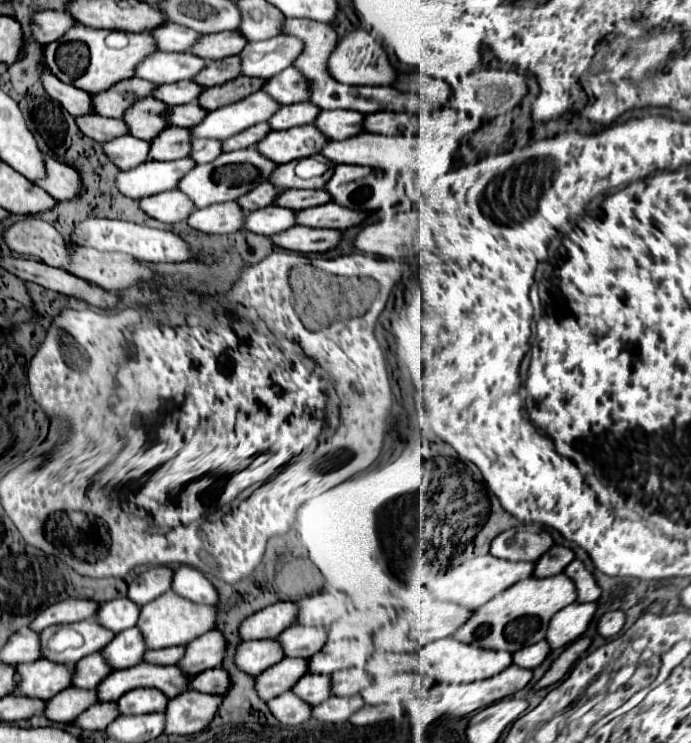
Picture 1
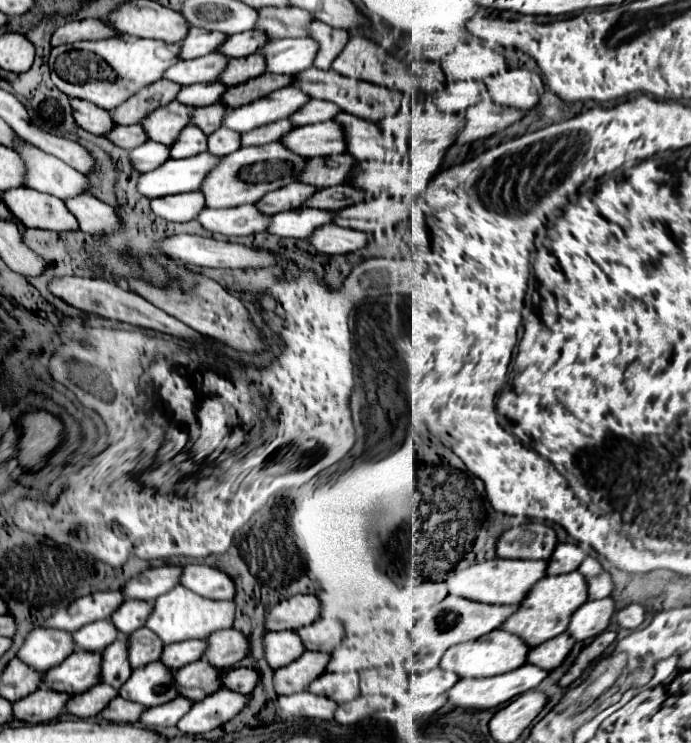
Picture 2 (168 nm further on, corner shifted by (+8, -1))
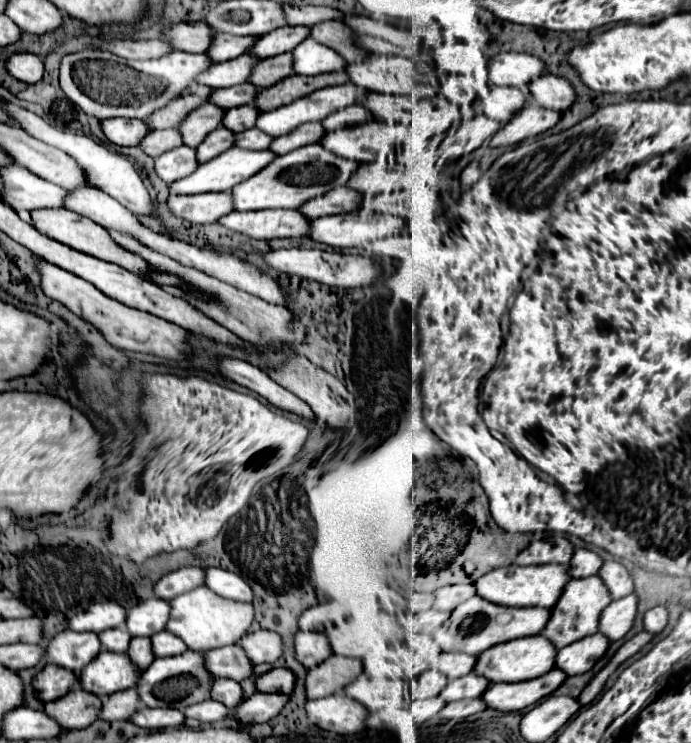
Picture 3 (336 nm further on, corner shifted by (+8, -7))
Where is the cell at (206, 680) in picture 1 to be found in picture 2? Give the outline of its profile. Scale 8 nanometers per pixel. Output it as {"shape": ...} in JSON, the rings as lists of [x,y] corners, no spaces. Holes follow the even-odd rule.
{"shape":[[[240,667],[240,669],[228,669],[220,673],[222,687],[228,687],[230,691],[236,691],[242,695],[248,695],[254,689],[256,681],[258,681],[258,673],[254,669]]]}

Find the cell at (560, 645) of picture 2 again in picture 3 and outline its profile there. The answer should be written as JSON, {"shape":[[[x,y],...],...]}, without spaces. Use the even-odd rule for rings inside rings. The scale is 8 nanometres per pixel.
{"shape":[[[602,633],[584,637],[582,641],[576,641],[558,651],[556,667],[566,671],[568,675],[586,673],[594,667],[594,663],[598,659],[602,659],[606,655],[608,647],[610,647],[610,639],[606,639],[606,635],[602,635]]]}

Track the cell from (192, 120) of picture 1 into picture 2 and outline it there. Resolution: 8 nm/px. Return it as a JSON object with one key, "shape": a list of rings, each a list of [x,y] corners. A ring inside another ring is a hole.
{"shape":[[[214,103],[210,107],[196,107],[192,111],[190,123],[194,123],[196,127],[200,127],[208,135],[208,133],[212,133],[212,131],[216,131],[220,127],[224,111],[226,111],[226,107],[222,107],[220,103]]]}

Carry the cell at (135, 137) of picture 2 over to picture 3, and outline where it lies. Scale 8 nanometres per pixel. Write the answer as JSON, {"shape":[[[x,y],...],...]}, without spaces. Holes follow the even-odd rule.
{"shape":[[[166,129],[166,131],[152,131],[142,143],[140,149],[144,149],[150,157],[158,157],[174,147],[180,147],[182,143],[182,135],[178,129]]]}

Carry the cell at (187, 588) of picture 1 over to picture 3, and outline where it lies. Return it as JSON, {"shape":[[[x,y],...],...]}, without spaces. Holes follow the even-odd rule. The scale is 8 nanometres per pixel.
{"shape":[[[206,569],[206,587],[210,587],[214,593],[236,599],[236,601],[252,601],[254,591],[246,578],[241,573],[232,573],[226,569]]]}

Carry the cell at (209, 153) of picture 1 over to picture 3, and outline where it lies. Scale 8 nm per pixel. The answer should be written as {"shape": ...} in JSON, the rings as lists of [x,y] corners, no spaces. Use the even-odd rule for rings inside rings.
{"shape":[[[248,129],[236,135],[236,145],[244,147],[244,149],[268,149],[270,143],[274,141],[274,137],[266,135],[264,131],[258,129]]]}

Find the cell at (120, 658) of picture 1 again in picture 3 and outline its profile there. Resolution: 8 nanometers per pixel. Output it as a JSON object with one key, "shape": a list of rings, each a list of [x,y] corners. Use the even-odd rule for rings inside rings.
{"shape":[[[160,631],[152,637],[154,643],[154,655],[156,657],[172,657],[172,655],[180,655],[184,653],[188,647],[182,643],[182,639],[174,637],[174,633],[170,631]]]}

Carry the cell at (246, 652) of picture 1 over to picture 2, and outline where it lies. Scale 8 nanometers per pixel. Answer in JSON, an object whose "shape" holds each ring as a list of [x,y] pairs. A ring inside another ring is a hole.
{"shape":[[[280,631],[280,633],[264,635],[264,659],[272,669],[288,665],[300,653],[304,653],[304,647],[300,643],[300,637],[294,631]]]}

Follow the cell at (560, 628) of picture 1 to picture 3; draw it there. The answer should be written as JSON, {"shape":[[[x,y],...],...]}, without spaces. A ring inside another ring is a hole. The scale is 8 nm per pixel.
{"shape":[[[628,595],[628,597],[622,597],[618,601],[612,601],[602,611],[600,631],[612,641],[622,639],[634,625],[636,609],[638,609],[638,597],[636,595]]]}

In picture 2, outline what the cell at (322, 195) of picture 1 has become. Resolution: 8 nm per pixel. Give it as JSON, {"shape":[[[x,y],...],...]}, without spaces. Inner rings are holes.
{"shape":[[[334,185],[326,189],[318,189],[314,195],[306,199],[306,207],[314,209],[324,209],[324,211],[336,211],[354,203],[360,203],[366,199],[366,193],[352,185]]]}

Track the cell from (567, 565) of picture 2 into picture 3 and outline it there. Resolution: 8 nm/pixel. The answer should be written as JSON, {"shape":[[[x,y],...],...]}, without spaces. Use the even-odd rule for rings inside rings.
{"shape":[[[576,549],[570,561],[570,577],[590,577],[596,575],[602,567],[604,559],[590,549]]]}

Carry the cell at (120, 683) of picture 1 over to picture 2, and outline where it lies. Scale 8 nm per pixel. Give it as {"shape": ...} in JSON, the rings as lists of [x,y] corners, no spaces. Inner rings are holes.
{"shape":[[[206,661],[188,663],[172,673],[174,673],[178,695],[190,701],[202,701],[206,695],[220,689],[220,679],[218,679],[220,671],[208,665]]]}

